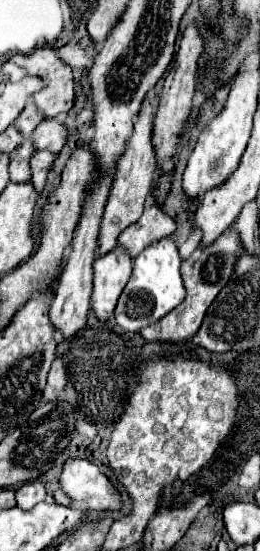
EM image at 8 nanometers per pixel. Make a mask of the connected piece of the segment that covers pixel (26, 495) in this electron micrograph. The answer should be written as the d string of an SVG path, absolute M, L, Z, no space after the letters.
M29 481L29 483L23 483L17 489L17 507L19 509L27 511L27 509L35 507L41 501L45 501L45 487L43 487L43 483Z

